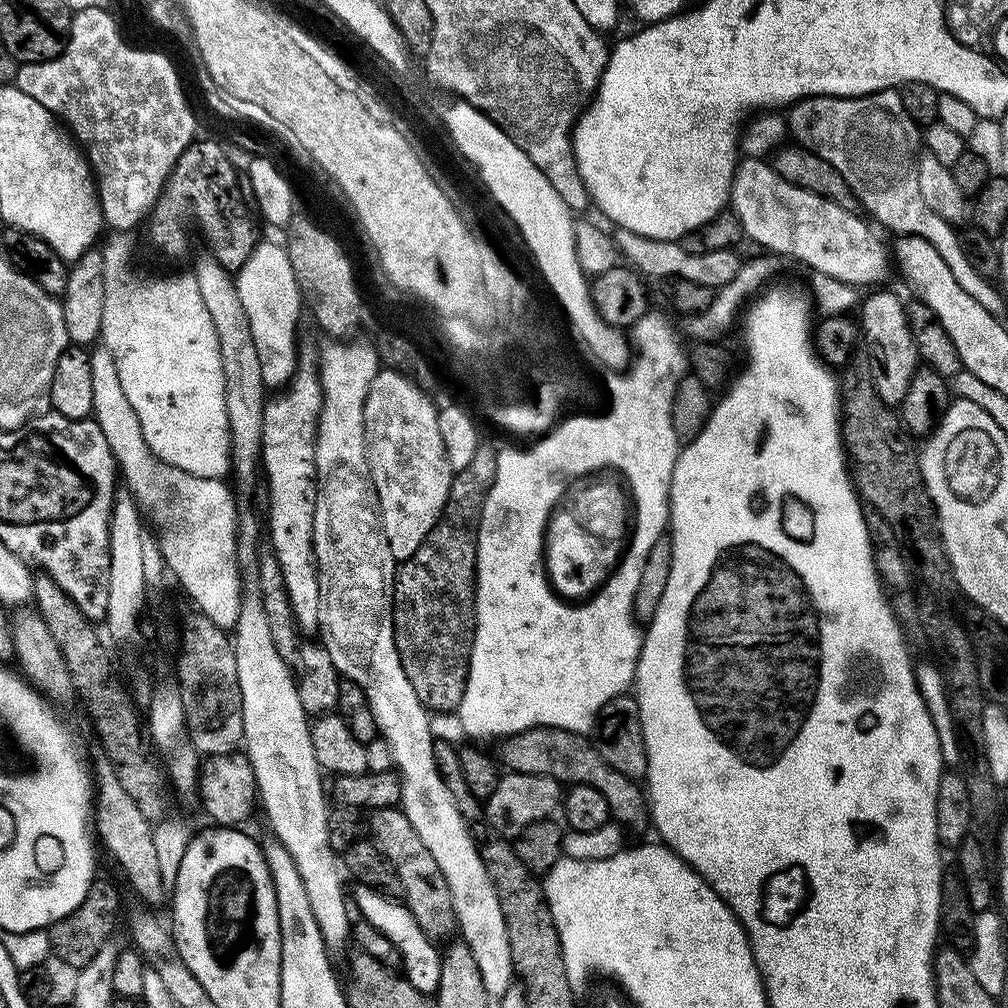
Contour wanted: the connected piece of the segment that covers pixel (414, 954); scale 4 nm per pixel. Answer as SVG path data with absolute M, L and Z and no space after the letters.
M357 887L356 904L360 907L359 915L368 920L384 935L387 940L394 942L400 955L403 975L414 986L414 990L434 994L438 990L438 978L442 978L442 952L427 934L414 922L414 914L410 914L407 904L385 893L377 892L375 888Z

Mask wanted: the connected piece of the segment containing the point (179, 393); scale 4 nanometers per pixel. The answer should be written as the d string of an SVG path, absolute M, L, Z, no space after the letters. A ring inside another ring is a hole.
M111 233L102 246L105 263L105 301L101 341L118 367L118 378L138 416L152 455L175 468L207 480L225 479L231 471L231 440L225 408L225 371L214 322L193 273L140 280L132 272L134 242L131 233Z

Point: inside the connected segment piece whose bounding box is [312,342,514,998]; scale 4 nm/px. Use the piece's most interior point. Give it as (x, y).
(357, 574)

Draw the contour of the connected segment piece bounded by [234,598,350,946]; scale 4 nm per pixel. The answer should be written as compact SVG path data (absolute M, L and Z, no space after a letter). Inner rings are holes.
M248 598L243 601L240 617L237 618L234 627L234 647L238 662L238 686L242 690L242 730L244 731L242 748L254 770L256 791L259 803L262 805L262 812L264 808L265 814L268 815L268 822L272 826L271 833L275 839L286 846L286 850L290 850L290 858L294 858L294 866L298 866L298 874L302 874L302 883L306 886L310 906L314 909L314 918L318 918L318 930L322 930L322 938L330 946L349 943L350 919L348 920L348 904L344 901L346 876L342 871L341 857L330 846L329 801L326 799L326 784L320 781L320 776L322 777L320 763L318 758L314 758L310 717L302 706L302 698L298 698L296 681L291 668L280 657L274 646L274 638L270 634L268 610L261 606L259 599Z

